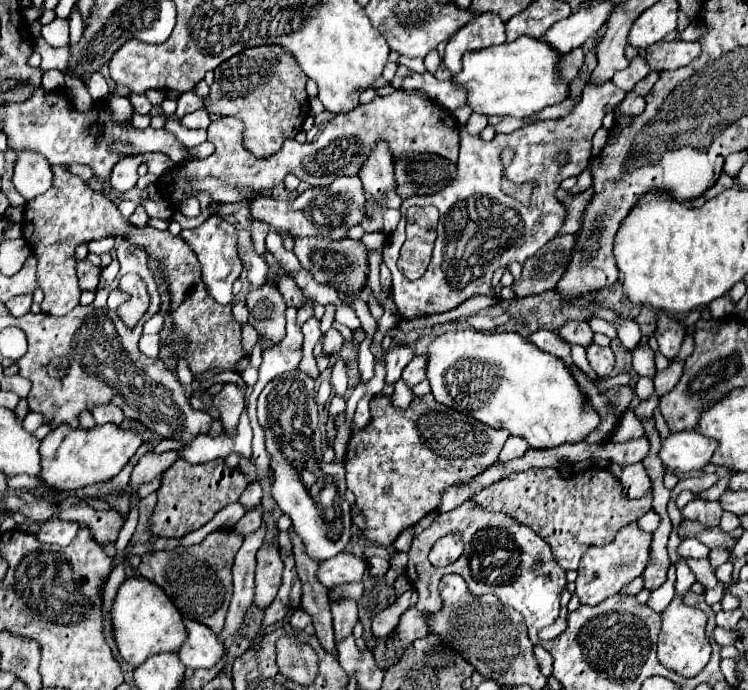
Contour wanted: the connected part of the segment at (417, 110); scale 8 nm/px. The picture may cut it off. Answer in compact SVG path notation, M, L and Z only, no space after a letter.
M392 92L390 96L360 104L348 114L336 114L326 124L324 132L310 144L286 140L282 150L266 160L256 160L252 152L246 152L246 146L242 144L242 122L238 118L218 116L208 126L208 142L214 144L214 154L170 168L158 178L158 190L172 206L180 206L188 198L198 198L200 192L208 192L214 202L240 202L248 190L266 192L280 184L286 174L296 174L310 186L328 186L344 174L358 174L374 150L374 144L380 140L388 144L394 160L398 160L398 156L408 156L410 152L432 152L452 162L458 160L460 134L454 116L448 116L448 110L432 104L432 100Z

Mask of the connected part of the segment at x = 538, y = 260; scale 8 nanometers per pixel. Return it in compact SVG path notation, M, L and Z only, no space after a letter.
M564 234L550 240L546 248L540 248L530 260L524 262L522 278L512 286L514 294L528 296L554 288L558 280L564 276L564 268L572 260L574 246L576 234Z

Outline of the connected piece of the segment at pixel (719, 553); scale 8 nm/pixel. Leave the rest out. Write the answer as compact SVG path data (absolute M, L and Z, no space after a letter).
M714 548L708 555L708 560L711 567L716 570L719 566L726 563L729 560L730 553L723 548Z

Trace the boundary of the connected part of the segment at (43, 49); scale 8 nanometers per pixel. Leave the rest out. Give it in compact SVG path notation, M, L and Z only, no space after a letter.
M42 36L34 40L34 50L38 50L40 56L42 56L42 64L40 64L42 70L50 70L50 68L64 70L66 64L68 64L68 58L70 58L70 48L68 46L52 48L52 46L46 44L46 40Z

